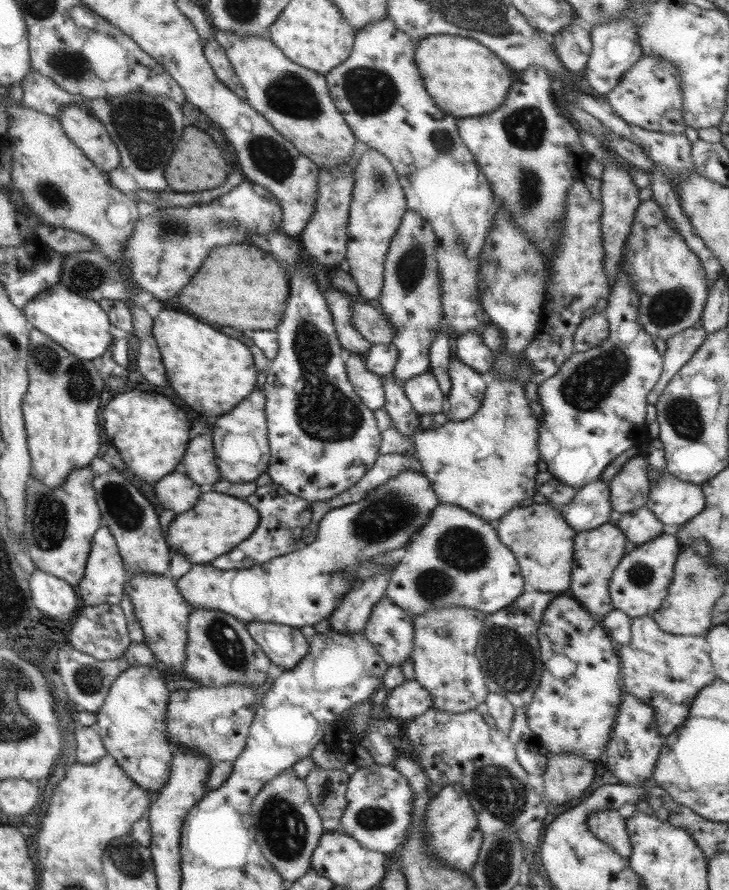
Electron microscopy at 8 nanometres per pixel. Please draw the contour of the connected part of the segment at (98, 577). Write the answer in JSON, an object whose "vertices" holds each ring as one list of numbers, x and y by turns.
{"vertices":[[101,526,93,536,84,576,80,579,76,590,86,606,98,606,101,604,119,605,121,603,127,580,124,570,124,562,118,552,117,542,109,528]]}

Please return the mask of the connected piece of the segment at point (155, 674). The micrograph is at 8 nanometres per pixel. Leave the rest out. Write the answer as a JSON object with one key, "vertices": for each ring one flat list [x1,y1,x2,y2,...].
{"vertices":[[157,663,152,666,129,666,114,680,102,706,96,713,96,724,92,728,101,738,107,754,112,755,121,769,140,788,158,794,167,784,171,773,171,743,165,737,165,710,167,709,169,694,172,687,166,683,160,673,162,666]]}

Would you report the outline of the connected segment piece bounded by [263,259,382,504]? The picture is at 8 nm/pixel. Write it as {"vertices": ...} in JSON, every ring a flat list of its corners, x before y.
{"vertices":[[304,259,299,262,299,266,292,267,289,276,289,297,286,301,286,308,283,312,284,316,280,319,279,325,276,326,275,333,277,334,277,341,279,350,276,358,269,363,268,369,266,370,266,383,264,384,264,396,266,396,266,419,267,419,267,430,268,440,270,449,270,460,268,465,268,476,272,478,272,481,276,485,279,485,282,489,285,489,288,493,307,500,310,504,317,500,330,500,348,489,352,489,360,478,364,476,374,466,375,460,379,455,379,446,381,445,382,439,380,430,376,424,374,418,374,411,367,408,367,406,361,401,361,398,356,395,350,382,348,382,348,376,346,376,345,352,340,346,333,316,331,310,328,308,325,296,322,290,316,285,315,277,304,265]]}

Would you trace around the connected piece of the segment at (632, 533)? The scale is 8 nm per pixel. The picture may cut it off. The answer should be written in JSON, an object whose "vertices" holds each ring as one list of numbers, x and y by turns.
{"vertices":[[645,506,630,513,624,513,615,525,623,530,630,542,630,547,652,540,668,528]]}

